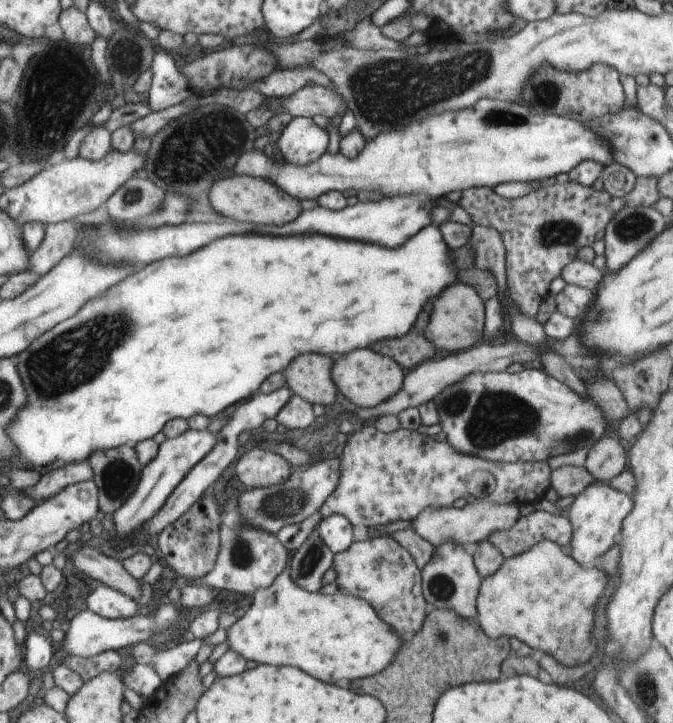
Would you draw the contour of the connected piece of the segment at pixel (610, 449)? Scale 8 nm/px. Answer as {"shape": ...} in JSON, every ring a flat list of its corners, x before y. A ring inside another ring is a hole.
{"shape":[[604,436,588,449,584,466,595,479,606,481,612,480,624,470,626,459,620,441]]}

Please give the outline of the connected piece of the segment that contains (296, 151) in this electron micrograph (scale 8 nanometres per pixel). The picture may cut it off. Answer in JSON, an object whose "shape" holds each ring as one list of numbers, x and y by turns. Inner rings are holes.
{"shape":[[294,117,277,140,280,157,288,163,313,163,327,152,328,133,310,117]]}

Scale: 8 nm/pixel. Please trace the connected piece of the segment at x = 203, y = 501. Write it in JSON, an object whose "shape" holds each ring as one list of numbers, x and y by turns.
{"shape":[[207,492,197,500,178,520,166,526,158,534,158,548,163,564,174,570,177,578,182,577,189,581,199,581,214,567,219,553,219,520,221,513,213,498]]}

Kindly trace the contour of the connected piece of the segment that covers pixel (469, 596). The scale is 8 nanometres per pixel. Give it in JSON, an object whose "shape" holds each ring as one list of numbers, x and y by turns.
{"shape":[[444,543,421,570,422,592,432,610,453,611,462,619,477,618,477,596,482,578,473,561,471,547]]}

